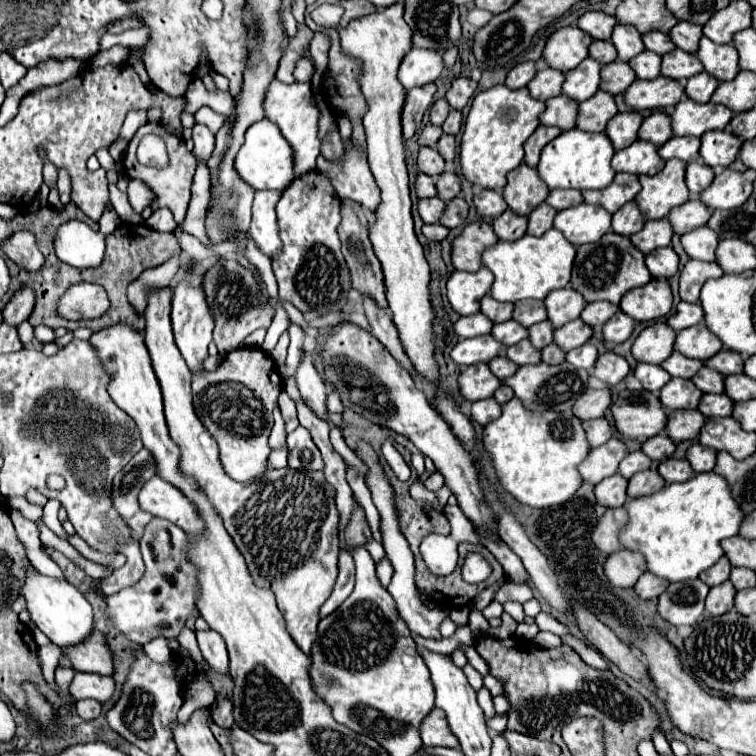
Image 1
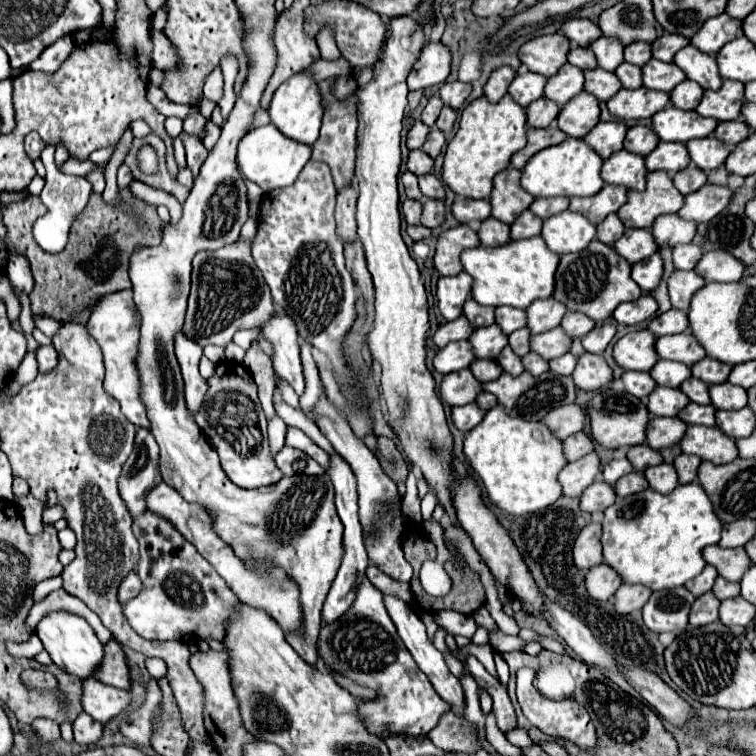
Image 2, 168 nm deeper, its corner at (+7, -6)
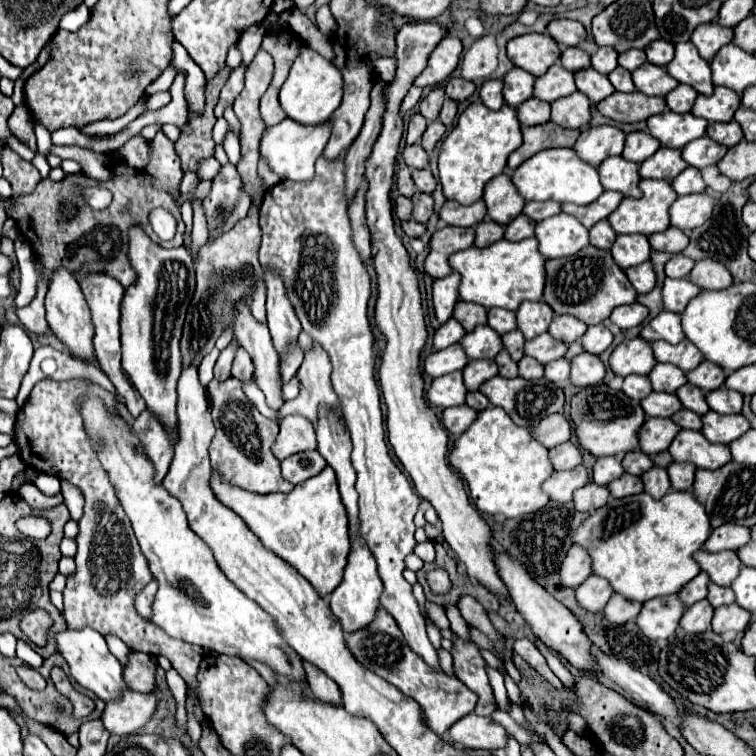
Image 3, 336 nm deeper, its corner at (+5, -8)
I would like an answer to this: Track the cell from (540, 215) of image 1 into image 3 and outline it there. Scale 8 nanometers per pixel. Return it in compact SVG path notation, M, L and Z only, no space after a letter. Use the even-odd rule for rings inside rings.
M520 214L520 216L516 216L516 218L506 226L504 238L510 240L510 242L518 242L518 240L530 238L530 236L534 236L534 226L536 226L534 220L530 220L528 216Z

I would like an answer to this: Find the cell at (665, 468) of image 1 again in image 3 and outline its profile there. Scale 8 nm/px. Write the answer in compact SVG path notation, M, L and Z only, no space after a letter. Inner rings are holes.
M658 466L650 468L648 472L644 472L642 474L642 482L644 482L644 492L650 494L650 496L654 496L654 498L662 498L672 488L666 470L658 468Z

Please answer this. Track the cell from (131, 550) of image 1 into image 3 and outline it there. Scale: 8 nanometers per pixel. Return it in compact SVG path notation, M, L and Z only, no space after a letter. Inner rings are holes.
M152 580L152 582L150 582L148 586L144 586L144 590L136 596L136 610L138 610L144 618L150 618L150 616L152 616L152 602L154 602L156 590L158 590L158 582Z

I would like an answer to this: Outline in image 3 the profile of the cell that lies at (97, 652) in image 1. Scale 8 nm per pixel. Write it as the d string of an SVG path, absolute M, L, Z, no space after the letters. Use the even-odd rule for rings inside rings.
M130 652L128 666L124 666L124 678L128 682L128 688L136 692L152 692L156 688L156 668L156 656Z

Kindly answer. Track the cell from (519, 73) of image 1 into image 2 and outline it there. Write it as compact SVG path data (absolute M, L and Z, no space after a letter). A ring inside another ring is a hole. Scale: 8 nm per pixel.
M502 66L502 68L494 70L484 86L484 96L490 102L498 102L508 92L508 86L514 80L514 76L516 76L516 70L510 66Z

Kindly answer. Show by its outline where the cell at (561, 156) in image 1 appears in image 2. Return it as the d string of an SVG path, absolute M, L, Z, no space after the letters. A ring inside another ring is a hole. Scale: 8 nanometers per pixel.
M566 138L564 142L546 148L538 152L522 170L522 188L526 188L534 198L542 196L594 196L602 190L604 180L600 176L602 158L594 154L592 148L588 148L578 138Z

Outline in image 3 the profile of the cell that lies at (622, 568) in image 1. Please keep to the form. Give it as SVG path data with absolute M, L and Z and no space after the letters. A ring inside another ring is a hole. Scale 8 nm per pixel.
M588 576L578 588L576 588L576 602L586 608L588 612L602 612L606 602L612 596L612 588L608 580L600 576Z

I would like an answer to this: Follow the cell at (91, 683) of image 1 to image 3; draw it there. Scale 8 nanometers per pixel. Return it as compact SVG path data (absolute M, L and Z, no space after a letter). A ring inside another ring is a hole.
M126 690L120 702L108 702L102 714L102 722L110 734L126 736L136 734L156 714L158 698L154 694L140 694Z

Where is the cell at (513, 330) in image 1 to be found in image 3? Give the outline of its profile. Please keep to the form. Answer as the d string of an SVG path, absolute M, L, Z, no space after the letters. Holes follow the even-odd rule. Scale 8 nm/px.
M476 326L472 332L464 334L464 352L470 360L478 358L494 358L502 350L500 334L496 334L490 326Z

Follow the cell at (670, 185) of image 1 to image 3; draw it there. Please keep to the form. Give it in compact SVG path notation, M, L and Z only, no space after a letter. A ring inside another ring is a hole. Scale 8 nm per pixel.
M640 180L642 198L624 198L622 204L608 216L608 222L618 234L656 234L670 226L668 208L678 198L670 182Z

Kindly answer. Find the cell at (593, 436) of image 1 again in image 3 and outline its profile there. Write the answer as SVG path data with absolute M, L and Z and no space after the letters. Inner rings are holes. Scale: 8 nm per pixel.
M564 442L550 450L550 460L554 470L572 470L582 462L582 452L576 444Z

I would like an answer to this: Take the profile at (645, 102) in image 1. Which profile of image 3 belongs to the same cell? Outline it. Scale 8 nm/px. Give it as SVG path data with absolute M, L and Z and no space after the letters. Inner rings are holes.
M614 92L596 106L600 114L612 118L614 122L642 122L654 114L666 110L664 98L652 98L642 92Z

